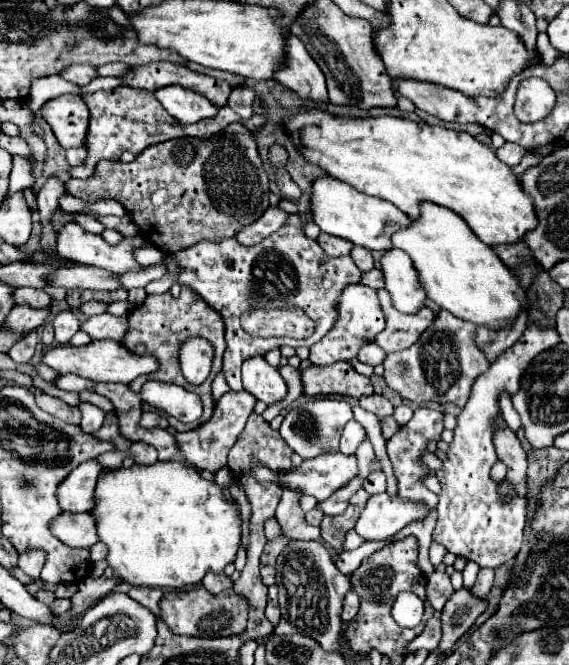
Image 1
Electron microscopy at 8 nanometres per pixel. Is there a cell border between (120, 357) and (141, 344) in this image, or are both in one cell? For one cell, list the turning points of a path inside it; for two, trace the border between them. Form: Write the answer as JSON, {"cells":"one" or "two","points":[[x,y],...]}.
{"cells":"two","points":[[120,341],[127,351],[140,356],[152,355],[158,363],[158,369],[153,374],[141,375],[131,384],[128,384]]}

